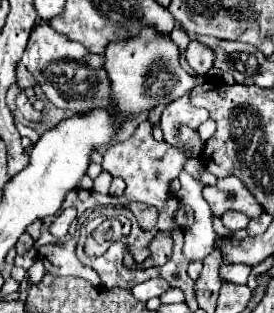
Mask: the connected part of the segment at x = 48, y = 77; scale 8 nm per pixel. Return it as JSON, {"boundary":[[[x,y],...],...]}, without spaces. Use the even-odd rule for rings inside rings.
{"boundary":[[[40,21],[32,29],[22,63],[36,77],[48,101],[60,109],[82,113],[82,109],[90,109],[106,101],[106,93],[110,85],[106,71],[102,69],[102,55],[94,55],[86,51],[82,43],[70,41],[62,33],[56,33],[48,21]]]}

